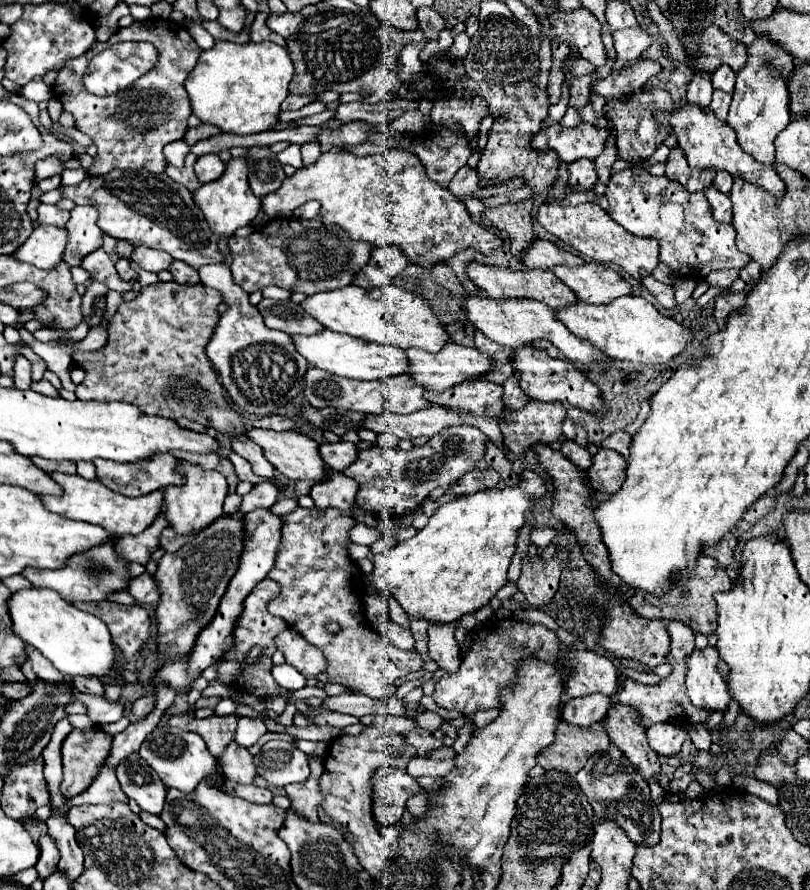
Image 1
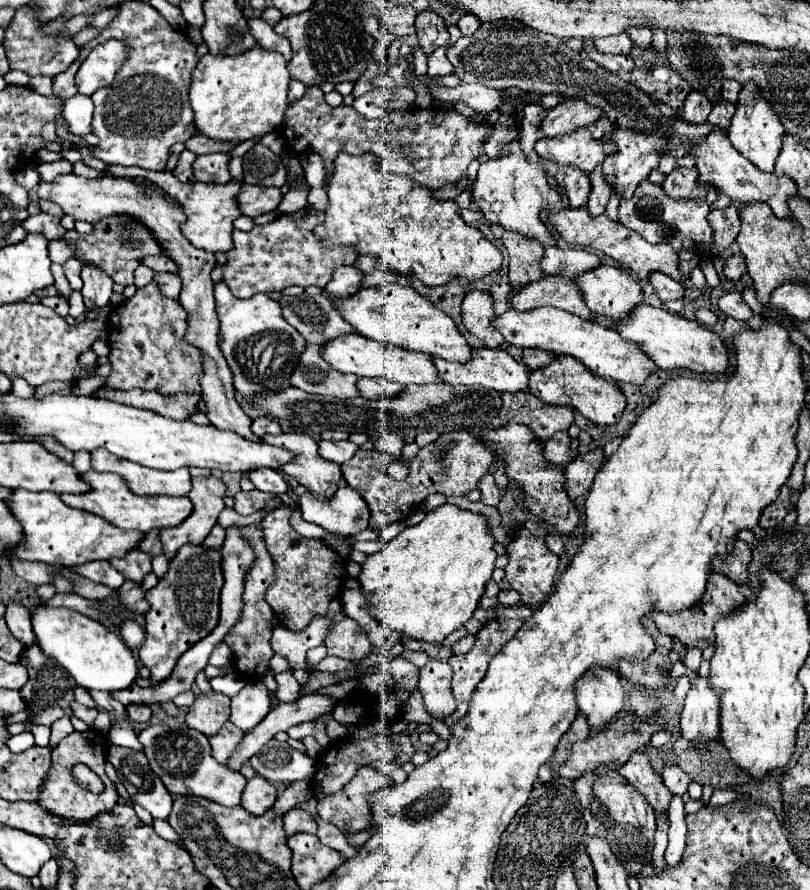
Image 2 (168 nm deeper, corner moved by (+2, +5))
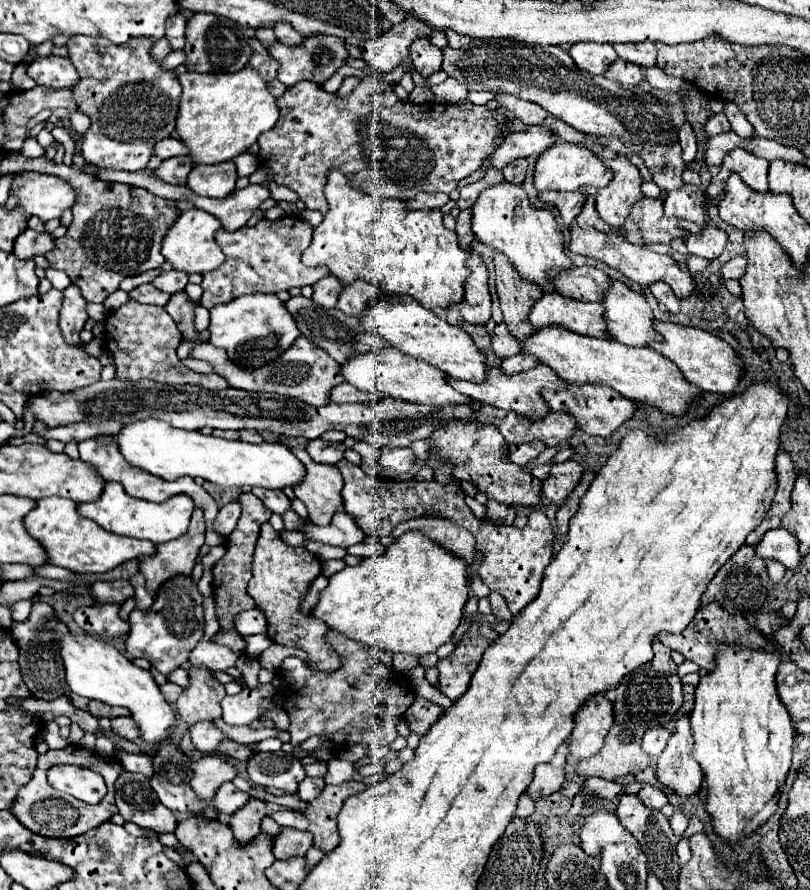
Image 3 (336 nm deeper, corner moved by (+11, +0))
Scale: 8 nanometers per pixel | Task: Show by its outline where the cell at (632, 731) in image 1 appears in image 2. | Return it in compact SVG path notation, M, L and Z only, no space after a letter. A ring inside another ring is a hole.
M635 751L629 761L617 769L635 789L639 789L645 799L649 799L651 807L655 809L655 813L663 813L669 807L671 801L671 791L665 787L663 777L659 771L655 771L655 767L651 765L649 757L645 755L645 751Z

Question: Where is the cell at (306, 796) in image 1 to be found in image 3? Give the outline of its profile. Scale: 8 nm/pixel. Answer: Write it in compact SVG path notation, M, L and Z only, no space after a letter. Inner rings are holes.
M282 828L282 834L274 840L274 856L278 860L304 856L310 846L312 846L312 834L310 832L302 832L302 830L294 830L294 828Z

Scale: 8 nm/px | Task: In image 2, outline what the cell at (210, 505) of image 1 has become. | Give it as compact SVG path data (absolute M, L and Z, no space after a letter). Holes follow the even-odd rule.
M193 477L193 487L189 491L189 501L193 503L191 515L175 525L165 527L159 533L161 543L165 545L165 557L173 557L185 543L203 543L211 527L217 523L221 509L225 509L225 483L219 477Z

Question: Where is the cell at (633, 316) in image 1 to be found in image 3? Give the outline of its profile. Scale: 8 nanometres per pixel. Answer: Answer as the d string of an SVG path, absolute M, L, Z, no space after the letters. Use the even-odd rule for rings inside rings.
M656 322L654 328L664 336L664 342L652 342L650 346L656 348L660 354L664 354L668 360L672 360L684 378L690 384L698 384L704 392L716 392L716 394L732 394L742 378L744 360L736 354L736 350L724 342L722 338L700 330L692 326L680 326L672 322Z

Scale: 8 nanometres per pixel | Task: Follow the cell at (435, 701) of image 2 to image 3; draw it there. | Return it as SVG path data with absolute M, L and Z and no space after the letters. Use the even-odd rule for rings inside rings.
M420 696L414 700L414 704L404 712L406 724L412 732L424 736L430 726L438 720L438 716L442 714L442 708L438 704L432 704L428 700L422 700Z

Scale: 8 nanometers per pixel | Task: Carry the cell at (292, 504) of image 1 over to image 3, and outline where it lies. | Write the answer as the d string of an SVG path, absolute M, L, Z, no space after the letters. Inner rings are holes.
M94 436L94 438L88 438L88 440L82 440L82 442L78 444L78 450L80 450L80 460L94 464L94 466L98 468L98 472L102 474L104 480L120 482L120 484L124 486L124 490L126 490L128 496L144 498L144 500L150 500L150 502L164 502L164 500L168 500L168 498L174 496L174 494L188 494L188 496L192 496L192 500L196 502L196 506L202 508L202 512L204 512L204 520L206 520L206 546L218 546L218 544L224 544L226 538L220 536L220 534L216 534L216 532L212 530L212 520L216 518L218 504L216 504L214 498L212 498L202 486L198 486L192 478L184 476L184 478L174 480L174 482L160 480L158 476L152 476L152 474L144 472L142 468L136 468L136 466L128 464L128 462L124 460L124 456L120 456L120 448L118 448L116 444L98 444L98 442L96 442L96 436Z

